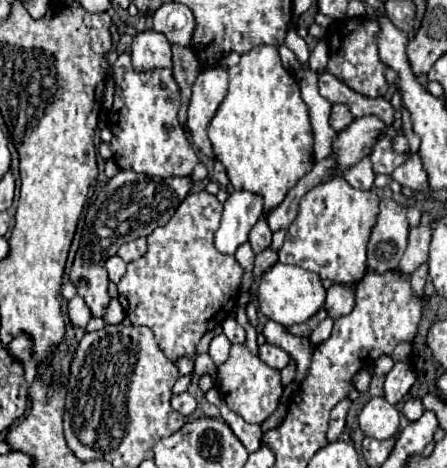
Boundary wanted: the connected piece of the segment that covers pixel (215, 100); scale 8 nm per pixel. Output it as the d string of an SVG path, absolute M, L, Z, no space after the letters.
M221 65L201 71L193 83L193 97L189 105L189 129L193 145L205 155L213 155L213 147L207 139L207 123L215 115L219 103L227 95L227 69Z

